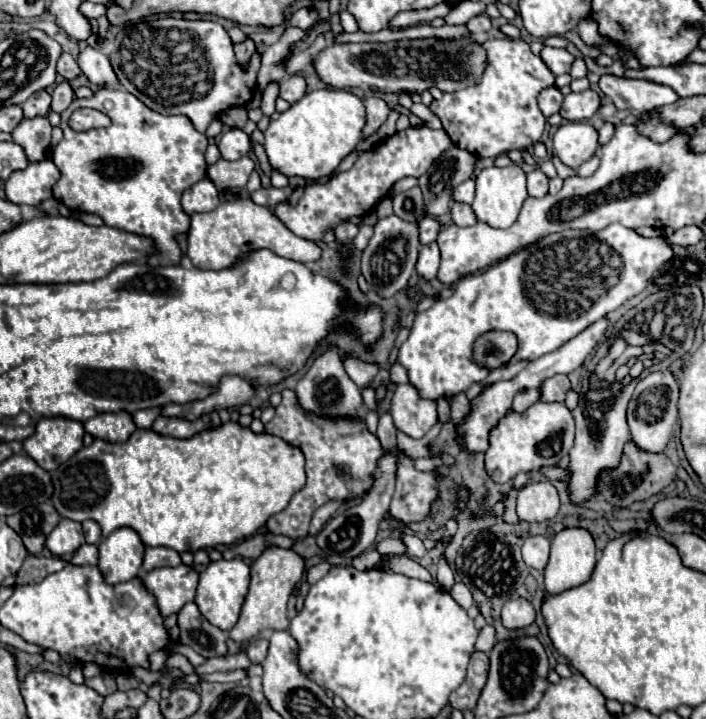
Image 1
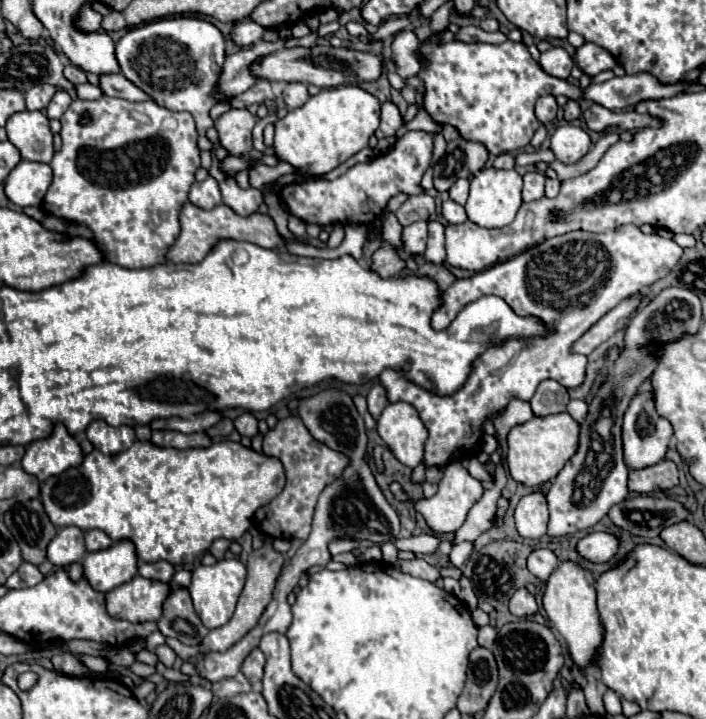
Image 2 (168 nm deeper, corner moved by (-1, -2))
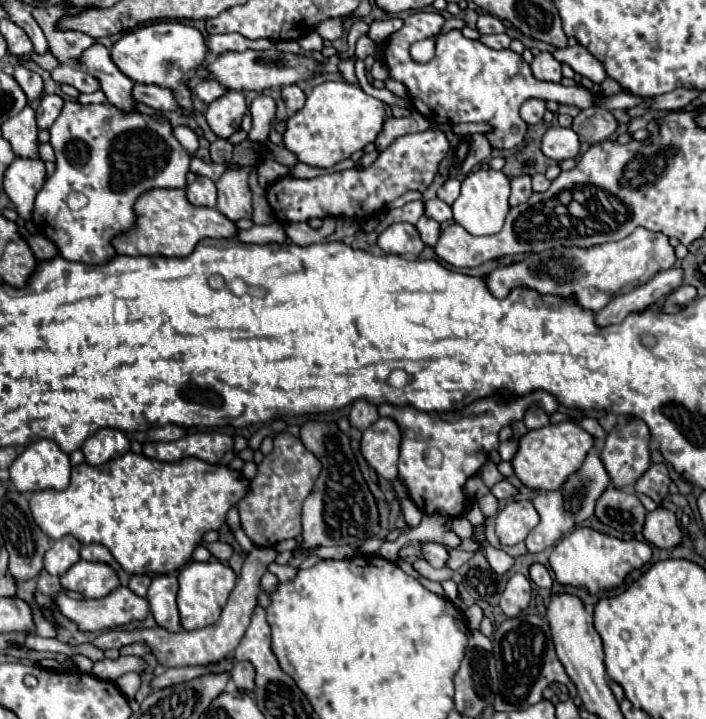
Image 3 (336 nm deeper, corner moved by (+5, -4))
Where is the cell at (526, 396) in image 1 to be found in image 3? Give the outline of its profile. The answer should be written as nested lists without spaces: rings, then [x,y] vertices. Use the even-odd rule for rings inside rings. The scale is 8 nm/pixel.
[[[490,460],[480,468],[480,472],[478,472],[478,474],[480,474],[480,478],[484,480],[484,484],[486,484],[488,488],[490,488],[492,484],[496,484],[498,480],[502,480],[502,478],[504,478],[504,476],[496,470],[496,464],[494,464],[494,462],[490,462]]]

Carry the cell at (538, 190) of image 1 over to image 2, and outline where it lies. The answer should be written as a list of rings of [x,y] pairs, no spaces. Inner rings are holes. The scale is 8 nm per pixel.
[[[526,172],[524,174],[524,190],[522,190],[522,200],[524,202],[534,202],[544,196],[544,174],[540,172]]]

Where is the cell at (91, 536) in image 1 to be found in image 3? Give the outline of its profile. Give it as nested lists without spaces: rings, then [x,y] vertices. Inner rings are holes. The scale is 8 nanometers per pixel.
[[[84,544],[80,550],[80,556],[84,560],[92,560],[92,562],[106,562],[106,564],[114,564],[114,556],[110,554],[110,550],[102,544]]]

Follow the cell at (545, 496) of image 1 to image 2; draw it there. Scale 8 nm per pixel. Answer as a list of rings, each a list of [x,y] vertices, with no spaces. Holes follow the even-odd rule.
[[[532,492],[524,498],[520,498],[516,510],[514,510],[514,520],[516,520],[516,530],[524,538],[540,538],[546,534],[546,522],[548,522],[548,506],[546,498],[542,492]]]

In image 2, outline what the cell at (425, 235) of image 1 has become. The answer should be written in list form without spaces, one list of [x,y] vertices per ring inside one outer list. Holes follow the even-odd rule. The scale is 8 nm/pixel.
[[[412,222],[402,228],[402,248],[410,254],[424,254],[426,250],[426,222]]]

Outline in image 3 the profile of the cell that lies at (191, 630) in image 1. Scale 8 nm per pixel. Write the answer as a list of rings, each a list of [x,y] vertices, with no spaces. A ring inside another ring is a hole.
[[[164,574],[152,580],[146,596],[156,624],[168,632],[184,630],[180,624],[180,614],[176,606],[176,592],[178,592],[176,574]]]

